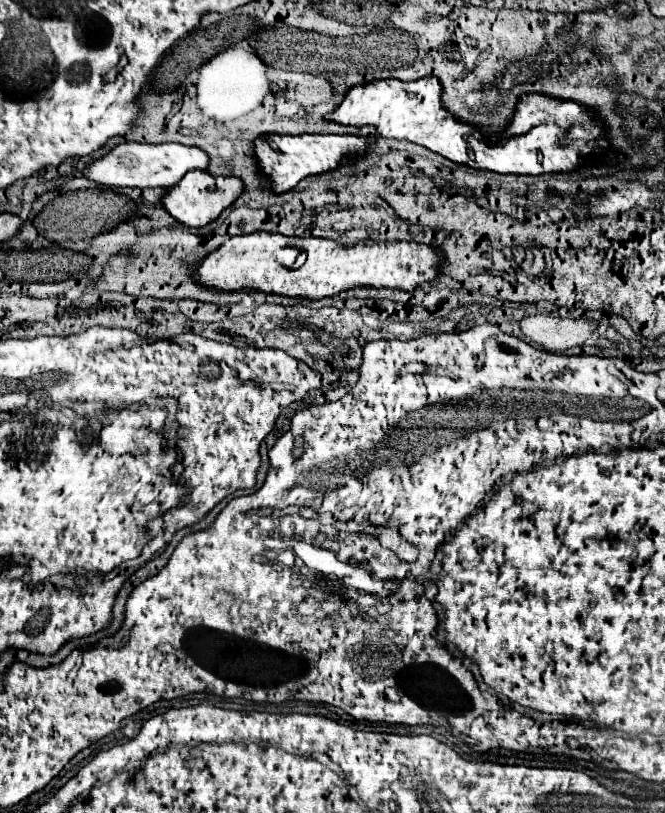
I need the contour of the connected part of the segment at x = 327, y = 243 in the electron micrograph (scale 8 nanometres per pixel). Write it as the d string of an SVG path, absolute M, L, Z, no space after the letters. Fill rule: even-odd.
M254 232L248 236L234 236L206 254L200 262L196 262L192 280L218 292L256 290L264 294L320 300L354 286L400 288L414 292L416 286L422 286L438 276L436 264L440 264L438 250L416 242L360 242L352 248L344 248L342 244L326 238L288 238L282 234ZM286 244L300 244L308 254L306 264L298 270L286 268L298 256L298 250L288 248Z

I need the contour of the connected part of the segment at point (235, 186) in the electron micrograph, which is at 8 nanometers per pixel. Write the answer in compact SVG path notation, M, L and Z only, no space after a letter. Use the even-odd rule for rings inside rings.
M190 170L190 174L184 174L180 182L170 186L166 194L160 198L164 210L172 214L176 220L180 220L186 226L206 226L210 220L216 220L224 208L228 208L242 192L242 180L240 178L214 178L206 170Z

